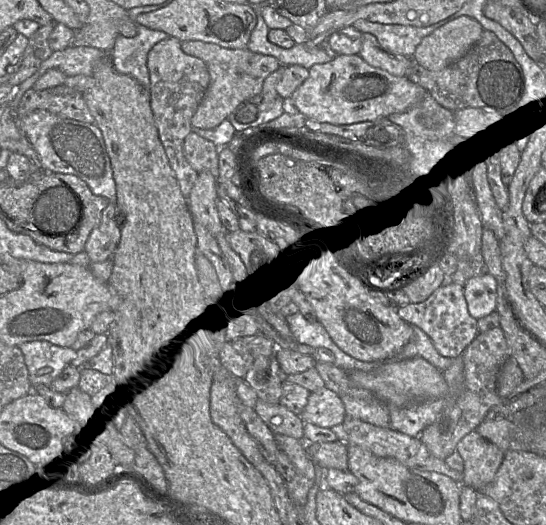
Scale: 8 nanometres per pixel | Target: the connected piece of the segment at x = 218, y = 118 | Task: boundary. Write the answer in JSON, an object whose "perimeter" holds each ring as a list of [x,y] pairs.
{"perimeter":[[[183,41],[184,53],[200,58],[209,71],[209,85],[195,114],[191,119],[192,128],[212,130],[218,127],[245,100],[258,95],[264,80],[275,72],[281,63],[277,58],[245,49],[229,49],[203,41]]]}

